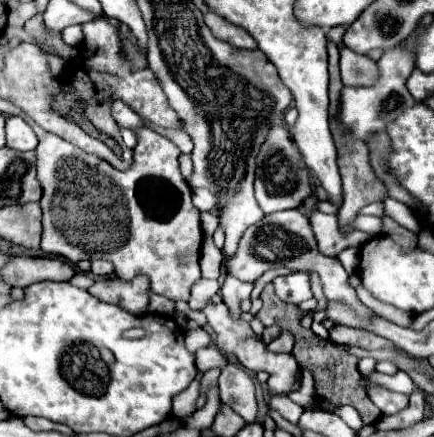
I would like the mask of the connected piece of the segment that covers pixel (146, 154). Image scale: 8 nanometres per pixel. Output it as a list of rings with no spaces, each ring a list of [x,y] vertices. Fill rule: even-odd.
[[[30,117],[26,119],[32,127],[40,145],[36,147],[38,157],[38,179],[44,187],[42,195],[42,251],[48,255],[62,255],[72,263],[82,259],[106,259],[114,263],[114,275],[124,281],[132,281],[136,275],[150,279],[152,291],[172,301],[188,301],[192,285],[200,279],[200,211],[192,205],[192,191],[180,173],[180,149],[166,137],[152,129],[136,129],[138,145],[134,149],[134,163],[126,171],[114,169],[104,159],[88,155],[72,143],[60,139],[54,133],[42,131]]]

